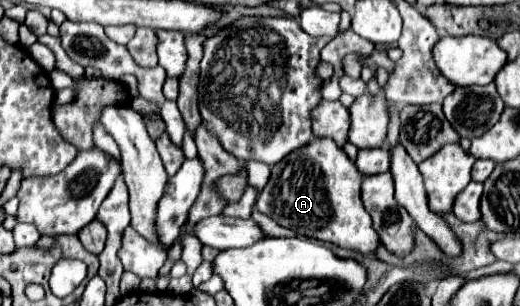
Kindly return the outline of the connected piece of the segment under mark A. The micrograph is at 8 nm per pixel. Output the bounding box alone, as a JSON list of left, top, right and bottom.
[257,137,379,255]

